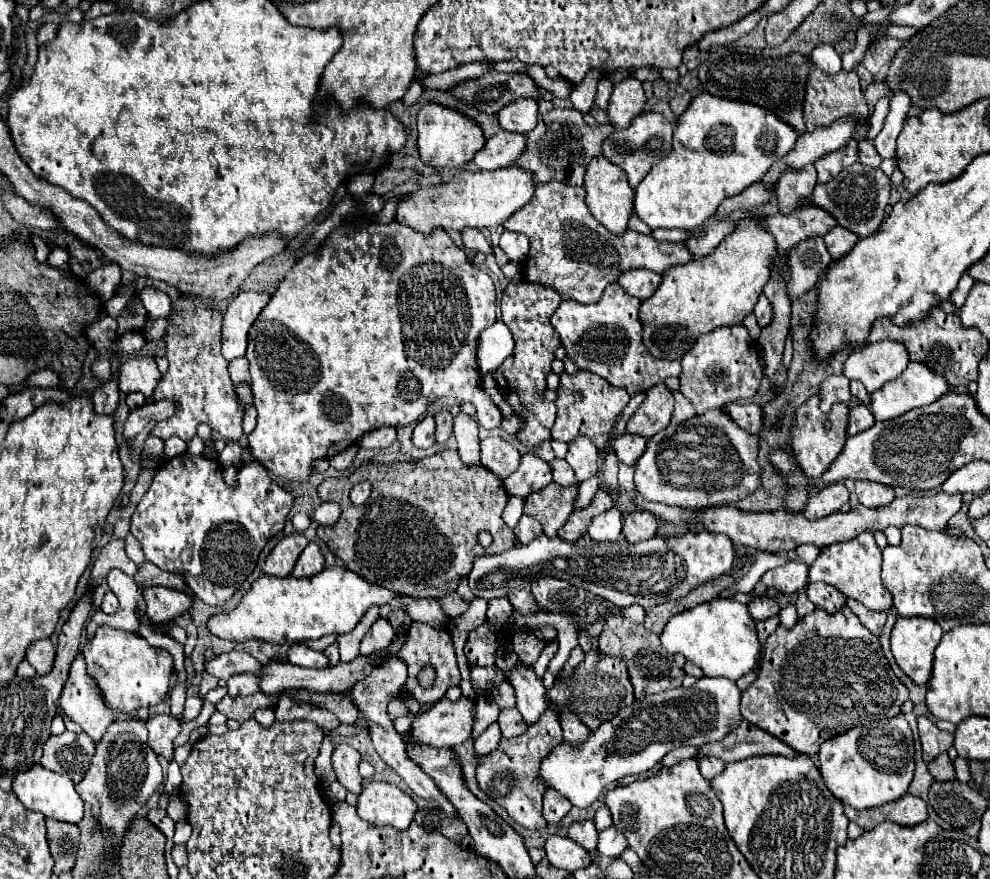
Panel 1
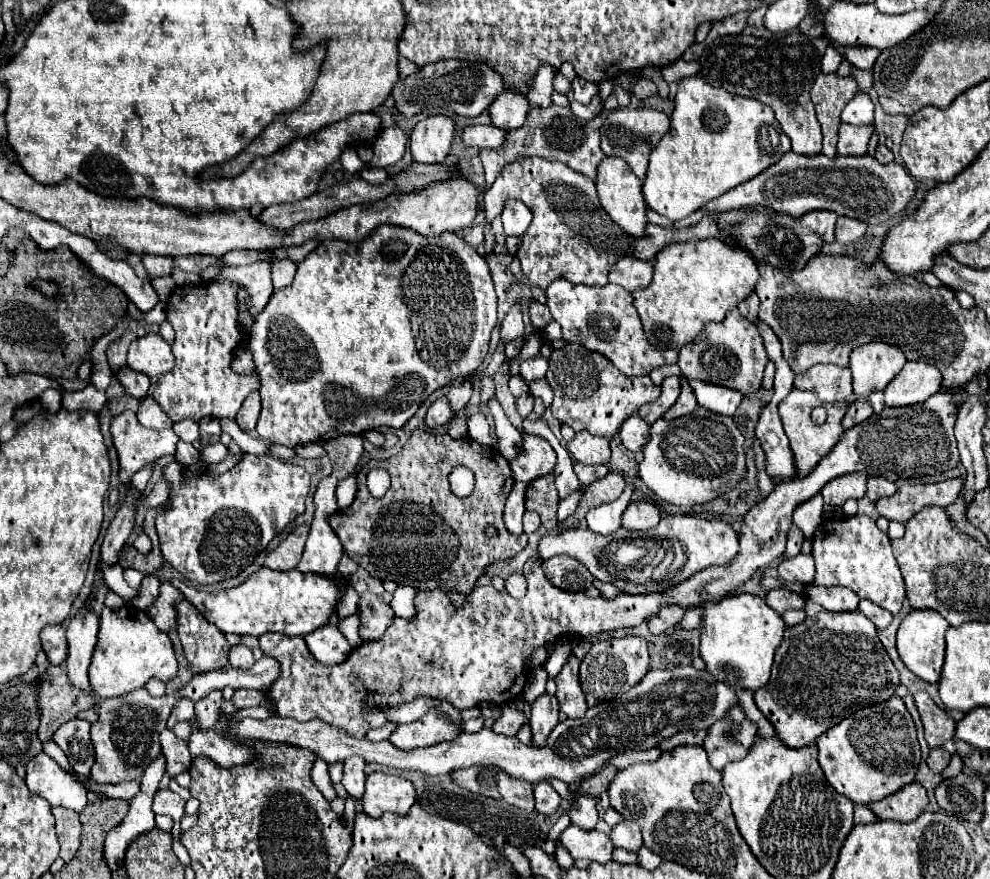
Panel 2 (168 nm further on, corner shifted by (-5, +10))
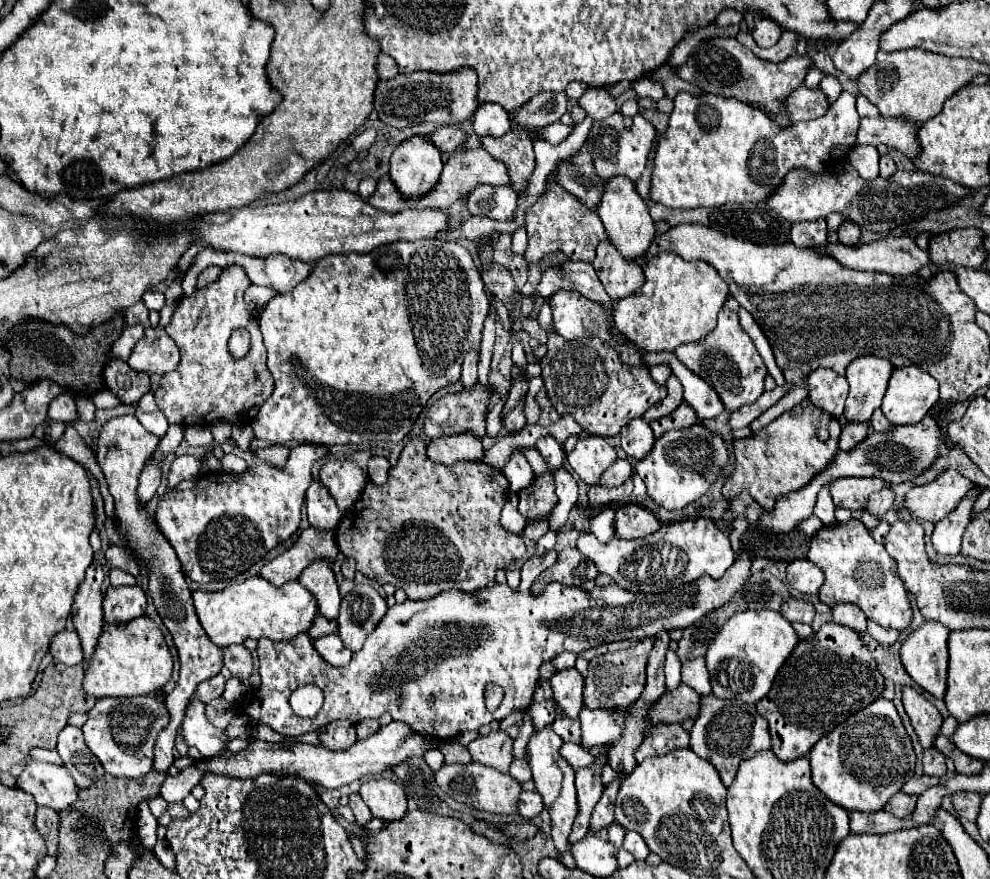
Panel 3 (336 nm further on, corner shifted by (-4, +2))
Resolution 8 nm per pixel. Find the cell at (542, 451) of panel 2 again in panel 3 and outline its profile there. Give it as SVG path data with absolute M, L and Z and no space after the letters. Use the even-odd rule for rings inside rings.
M552 435L538 439L538 441L536 441L536 449L542 453L542 457L544 457L552 467L556 467L556 469L562 467L566 453L564 453L564 447L562 447Z

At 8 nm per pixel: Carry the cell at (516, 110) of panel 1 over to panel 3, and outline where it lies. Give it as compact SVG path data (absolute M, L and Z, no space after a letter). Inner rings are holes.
M482 103L478 105L474 117L472 117L472 127L478 137L498 137L510 131L512 121L510 115L498 105L498 103Z

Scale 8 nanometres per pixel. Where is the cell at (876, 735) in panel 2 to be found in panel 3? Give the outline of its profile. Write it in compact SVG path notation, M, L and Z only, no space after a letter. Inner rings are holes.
M876 699L862 711L850 715L808 753L812 783L846 811L876 813L914 775L916 755L912 741L892 701Z

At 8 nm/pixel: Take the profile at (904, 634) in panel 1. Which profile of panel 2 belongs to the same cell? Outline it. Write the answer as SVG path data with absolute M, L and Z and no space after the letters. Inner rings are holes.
M913 609L909 615L903 617L899 631L897 631L897 651L903 663L923 681L937 683L939 673L943 667L943 655L945 655L945 631L949 629L949 623L941 617L941 613L933 609Z

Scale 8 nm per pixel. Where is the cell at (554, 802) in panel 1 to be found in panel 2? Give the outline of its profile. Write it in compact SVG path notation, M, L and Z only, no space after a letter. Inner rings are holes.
M547 781L545 783L537 783L535 789L533 789L533 793L535 793L535 807L537 807L539 813L553 815L557 811L557 807L561 803L561 797L551 787L551 783L547 783Z

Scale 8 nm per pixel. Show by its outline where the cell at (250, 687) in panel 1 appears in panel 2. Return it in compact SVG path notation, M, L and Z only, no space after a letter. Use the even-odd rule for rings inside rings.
M233 645L231 647L231 653L229 653L229 663L233 669L251 669L253 663L255 663L255 657L251 653L249 647L245 645Z

